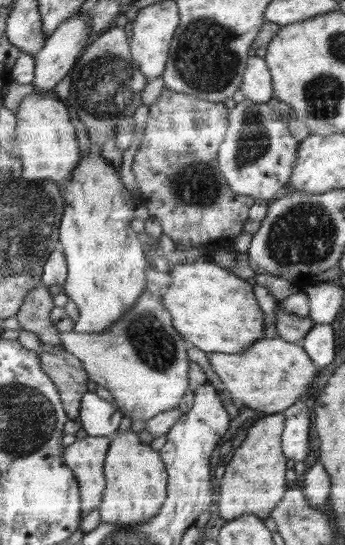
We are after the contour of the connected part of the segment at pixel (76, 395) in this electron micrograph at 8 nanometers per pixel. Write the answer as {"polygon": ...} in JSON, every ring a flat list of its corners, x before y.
{"polygon":[[42,344,40,351,43,372,58,388,67,416,72,419,81,416,83,396,87,392,87,374,81,360,62,346]]}

